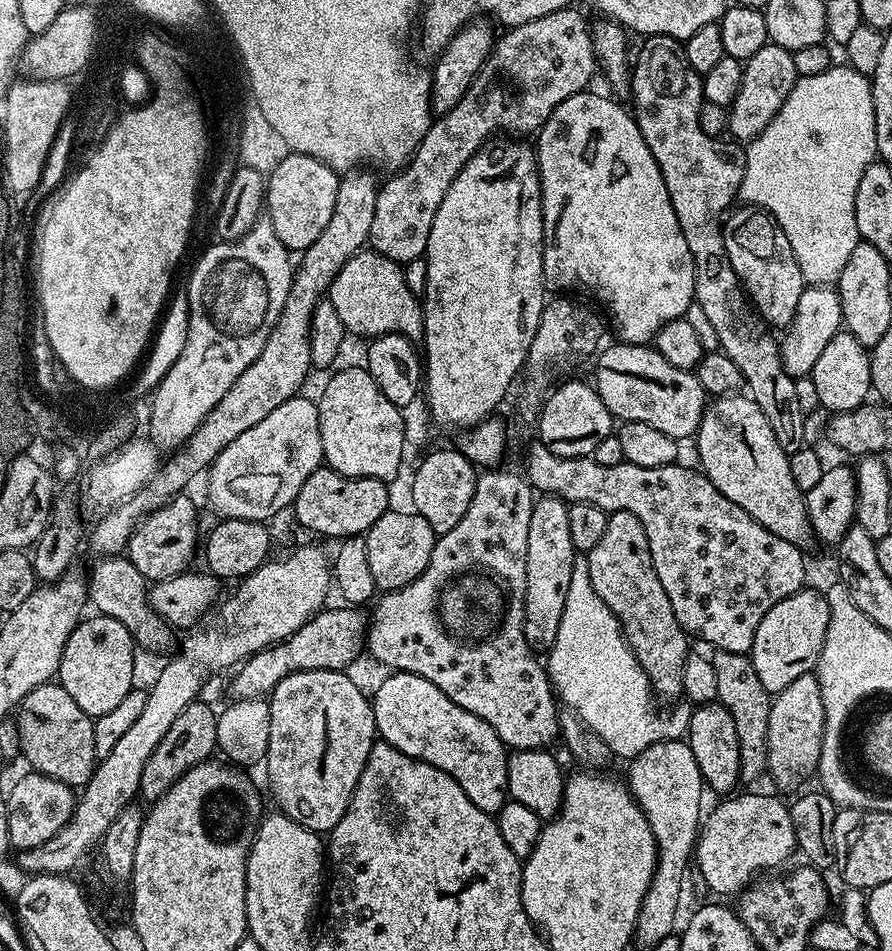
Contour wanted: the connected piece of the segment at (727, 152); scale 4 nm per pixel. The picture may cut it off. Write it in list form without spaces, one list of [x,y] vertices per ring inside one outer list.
[[[649,36],[643,43],[644,45],[641,46],[640,53],[637,56],[635,53],[634,63],[632,64],[632,95],[630,97],[630,104],[634,109],[638,130],[642,130],[642,138],[646,138],[646,146],[650,146],[650,154],[654,154],[654,162],[658,162],[658,170],[662,170],[662,182],[666,182],[666,194],[670,194],[670,206],[674,206],[674,214],[678,214],[678,226],[682,226],[682,234],[686,237],[686,246],[690,246],[690,258],[694,258],[694,294],[696,295],[694,302],[698,306],[702,306],[702,310],[706,314],[706,319],[710,322],[710,326],[714,326],[714,334],[716,335],[716,343],[719,351],[725,352],[730,358],[730,362],[734,362],[734,366],[738,366],[738,370],[742,374],[744,384],[746,385],[747,395],[751,396],[753,402],[760,407],[762,414],[766,414],[766,422],[770,422],[770,426],[774,430],[774,438],[778,438],[778,446],[782,446],[782,450],[789,454],[801,451],[805,447],[804,416],[800,413],[800,392],[796,389],[797,381],[785,370],[782,348],[778,343],[777,337],[775,340],[771,336],[773,333],[770,331],[769,325],[764,323],[759,312],[753,308],[752,301],[748,299],[743,286],[740,285],[738,274],[734,274],[734,270],[730,266],[730,258],[726,254],[722,221],[725,219],[729,209],[733,207],[732,199],[735,201],[740,194],[742,178],[744,177],[744,158],[741,149],[736,149],[735,146],[737,147],[737,145],[735,143],[732,143],[733,145],[727,144],[724,138],[707,136],[702,132],[702,128],[699,125],[699,110],[705,102],[704,82],[701,73],[696,72],[690,66],[690,62],[686,62],[683,43],[669,36]]]

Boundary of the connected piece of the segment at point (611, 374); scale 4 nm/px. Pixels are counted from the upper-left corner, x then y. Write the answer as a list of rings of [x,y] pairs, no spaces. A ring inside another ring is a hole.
[[[612,342],[609,348],[599,349],[595,360],[594,387],[613,418],[646,422],[646,426],[654,426],[678,442],[695,437],[706,407],[706,393],[695,371],[670,366],[655,347],[646,344]]]

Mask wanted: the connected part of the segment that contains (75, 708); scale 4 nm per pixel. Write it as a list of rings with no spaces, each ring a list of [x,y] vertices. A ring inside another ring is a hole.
[[[49,682],[30,690],[30,694],[22,698],[14,723],[20,735],[20,756],[28,759],[27,767],[31,771],[69,786],[87,785],[98,763],[94,750],[94,720],[66,694],[64,687],[58,682]]]

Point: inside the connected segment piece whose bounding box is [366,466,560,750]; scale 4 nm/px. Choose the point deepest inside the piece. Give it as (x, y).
(498, 679)

